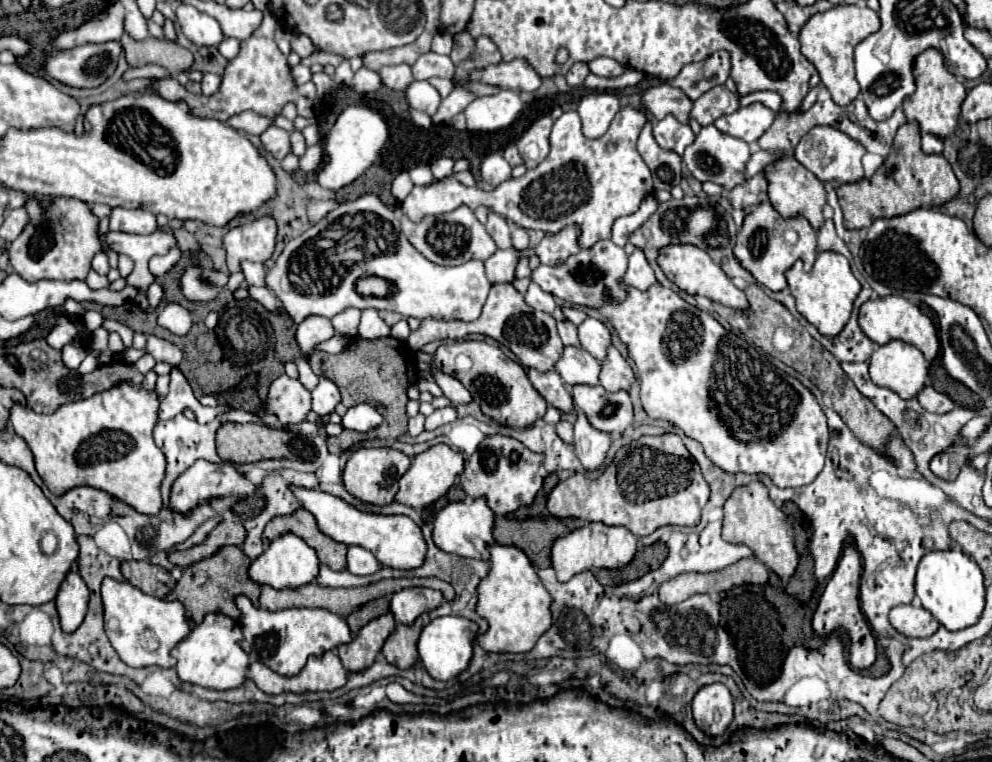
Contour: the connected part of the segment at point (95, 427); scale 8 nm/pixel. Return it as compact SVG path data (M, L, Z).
M120 382L90 398L62 404L52 414L38 414L28 406L14 404L10 422L30 446L36 470L52 494L62 496L72 488L92 486L126 502L140 514L154 516L162 508L160 484L166 470L164 452L152 440L158 406L156 390Z

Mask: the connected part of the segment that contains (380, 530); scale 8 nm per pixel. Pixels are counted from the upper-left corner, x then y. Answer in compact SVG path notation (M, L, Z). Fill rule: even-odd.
M288 484L288 488L298 498L302 508L306 508L316 518L320 532L324 532L330 538L334 538L336 542L342 542L348 546L348 554L346 554L348 572L370 574L370 572L376 572L380 568L380 564L390 566L390 568L416 568L418 564L422 564L422 560L426 556L426 542L422 538L420 528L408 516L402 516L402 514L382 516L382 514L362 512L362 510L354 508L352 504L348 504L346 500L332 496L328 492L320 492L314 488L300 488L294 484ZM350 544L358 544L358 546L350 546Z

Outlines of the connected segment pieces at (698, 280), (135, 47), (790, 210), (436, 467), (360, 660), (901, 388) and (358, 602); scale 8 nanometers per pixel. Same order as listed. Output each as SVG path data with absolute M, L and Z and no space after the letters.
M670 246L670 248L664 248L660 252L660 258L658 258L658 264L660 268L664 270L666 278L670 282L674 282L680 290L684 290L686 294L690 296L706 296L710 298L712 302L718 302L718 304L724 304L724 306L730 306L734 310L746 310L750 304L746 300L746 294L742 290L738 290L732 280L724 274L724 270L700 248L694 248L694 246Z
M122 34L122 46L126 52L126 60L130 66L144 66L144 64L158 64L170 70L172 74L178 72L188 72L194 56L190 50L182 48L176 42L170 40L158 40L158 38L144 38L144 40L134 40L130 34Z
M784 154L776 158L772 164L764 166L764 176L768 180L768 200L770 204L784 216L798 216L802 214L814 228L822 224L822 204L826 202L824 184L820 180L814 180L814 174L808 168L802 168L798 160L792 154Z
M434 444L426 452L414 456L412 466L400 478L400 490L396 494L396 500L400 504L412 506L412 508L424 508L448 492L448 488L454 484L456 476L462 472L462 468L464 468L464 456L460 452L452 450L446 444Z
M388 612L388 614L382 614L374 620L370 620L358 632L358 636L352 638L352 642L340 644L336 648L336 652L338 652L344 668L348 672L360 672L362 668L368 668L376 660L376 654L380 652L382 644L386 642L386 636L390 636L394 626L396 626L396 620L394 620L392 612Z
M892 340L878 346L870 356L870 378L874 384L886 386L908 400L922 390L928 366L918 348L902 340Z
M428 576L428 578L388 578L388 580L380 580L380 582L368 584L368 586L358 586L358 588L326 588L326 586L320 586L318 582L310 582L310 584L304 584L300 588L294 588L294 590L292 588L276 590L272 586L262 586L260 606L266 608L266 610L282 610L282 608L326 608L326 610L330 610L334 614L348 616L352 610L360 608L368 600L382 598L386 594L394 594L394 592L398 592L398 588L410 588L410 586L428 586L428 588L440 590L446 600L452 600L454 598L454 588L450 588L450 584L446 584L444 580L438 580L438 578Z

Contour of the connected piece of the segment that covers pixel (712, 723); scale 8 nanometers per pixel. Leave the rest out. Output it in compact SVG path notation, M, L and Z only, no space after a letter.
M720 682L702 686L692 700L692 712L698 728L712 736L722 734L728 728L734 714L732 710L734 704L730 690Z

